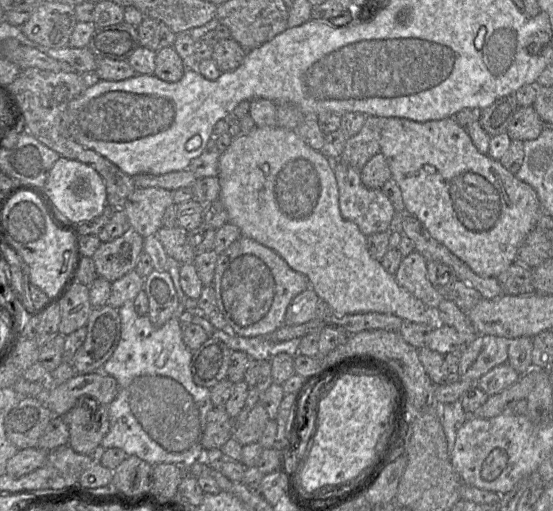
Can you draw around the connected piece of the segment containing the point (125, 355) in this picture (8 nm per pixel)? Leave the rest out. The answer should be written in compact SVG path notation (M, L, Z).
M133 300L126 301L118 310L121 319L120 339L112 356L105 362L101 370L116 380L118 384L118 393L114 400L107 406L109 429L101 441L100 450L105 450L108 448L120 448L126 453L127 456L136 456L151 466L161 463L171 463L181 467L190 467L198 461L201 461L204 457L205 450L202 446L202 439L206 429L207 414L214 406L211 401L210 388L199 386L193 380L191 372L193 351L191 351L183 342L183 329L180 325L179 318L178 316L173 316L161 327L155 327L147 315L140 316L136 313Z

